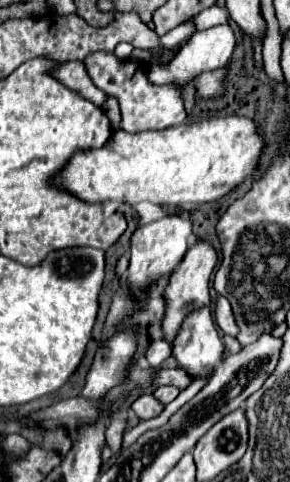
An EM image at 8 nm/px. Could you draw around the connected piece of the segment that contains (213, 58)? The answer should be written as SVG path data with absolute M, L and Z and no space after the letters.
M217 25L213 29L205 29L201 33L195 33L191 37L189 43L185 43L181 47L181 51L165 65L147 65L149 69L149 81L153 81L155 85L165 85L165 83L179 83L179 85L187 85L193 83L195 77L199 77L205 71L213 71L213 69L221 69L227 65L231 53L235 47L235 37L229 25Z

